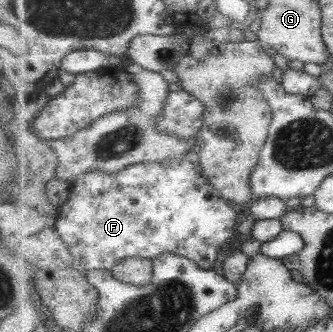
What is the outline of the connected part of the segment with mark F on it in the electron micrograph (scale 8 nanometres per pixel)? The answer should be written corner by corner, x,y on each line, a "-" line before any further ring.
190,157
137,163
119,174
83,173
69,184
69,201
56,210
54,227
73,254
73,268
83,274
92,270
110,271
126,257
154,260
167,252
188,257
202,269
212,270
221,247
235,235
242,218
242,214
229,205
230,201
211,185
198,160

